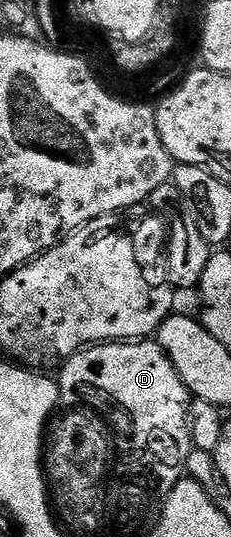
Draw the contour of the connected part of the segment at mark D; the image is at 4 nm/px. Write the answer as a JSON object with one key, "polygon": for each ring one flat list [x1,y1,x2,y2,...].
{"polygon":[[157,340,91,345,72,355,61,366,56,380,59,394,66,395,73,389,82,393,87,385,98,393,107,393,130,416,126,433,118,431,114,434,114,442,120,447,118,464,140,463,140,476,143,477,146,467,152,463,158,483,164,483,164,489,170,493,174,484,183,480,192,448,192,398]]}

